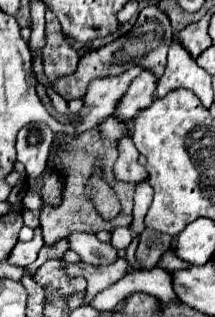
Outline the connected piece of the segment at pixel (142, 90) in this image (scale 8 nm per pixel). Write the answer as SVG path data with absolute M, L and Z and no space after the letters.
M141 72L129 86L129 90L123 94L119 104L115 106L115 112L111 114L119 122L133 122L135 116L147 108L153 102L153 92L155 92L155 82L153 74Z

